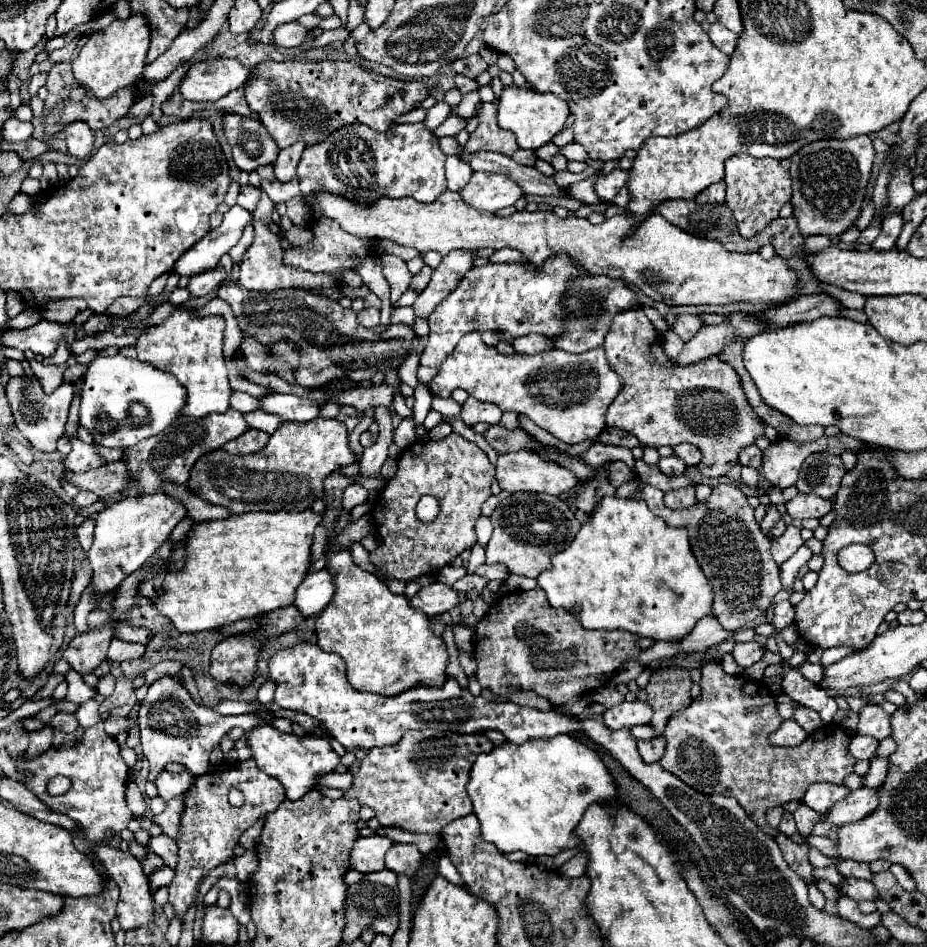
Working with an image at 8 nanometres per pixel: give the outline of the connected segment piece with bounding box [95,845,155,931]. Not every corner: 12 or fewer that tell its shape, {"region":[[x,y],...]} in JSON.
{"region":[[97,845],[121,889],[121,929],[153,923],[155,901],[131,853]]}

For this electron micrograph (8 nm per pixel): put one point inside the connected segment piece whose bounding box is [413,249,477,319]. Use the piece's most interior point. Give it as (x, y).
(452, 269)

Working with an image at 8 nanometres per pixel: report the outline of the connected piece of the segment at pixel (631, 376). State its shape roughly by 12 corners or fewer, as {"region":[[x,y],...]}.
{"region":[[641,307],[603,343],[607,427],[721,477],[765,435],[739,373],[677,365]]}

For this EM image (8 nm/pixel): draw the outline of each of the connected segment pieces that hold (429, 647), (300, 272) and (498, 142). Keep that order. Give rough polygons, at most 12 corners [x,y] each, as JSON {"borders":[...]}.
{"borders":[[[333,551],[319,647],[357,691],[399,695],[447,679],[425,613]],[[253,221],[241,261],[245,289],[329,291],[339,281],[283,263],[281,237]],[[479,103],[479,127],[465,151],[513,155],[513,133],[497,125],[497,105]]]}

